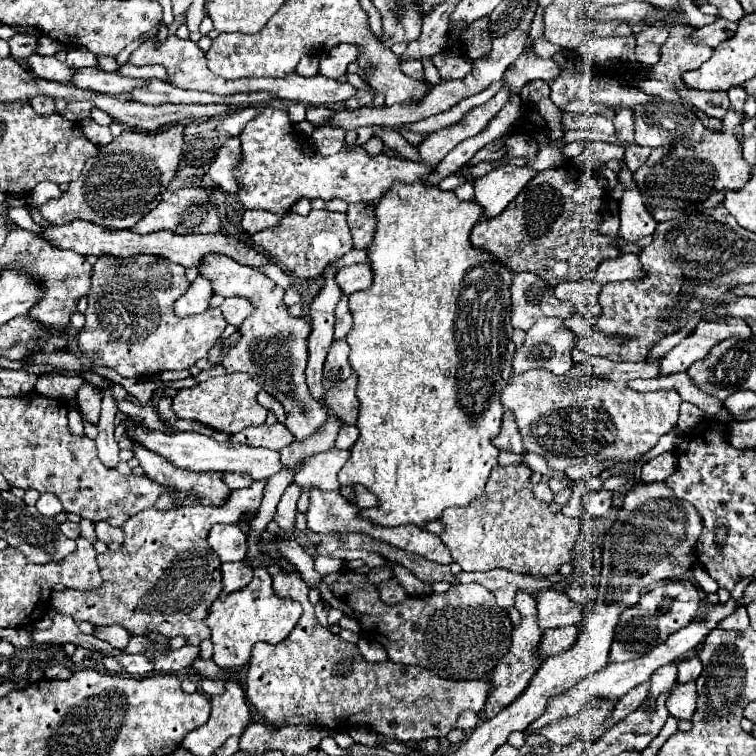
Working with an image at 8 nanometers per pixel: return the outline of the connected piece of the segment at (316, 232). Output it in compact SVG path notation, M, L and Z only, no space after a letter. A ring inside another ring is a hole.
M326 209L310 211L306 217L290 211L284 215L280 225L254 233L252 241L256 245L260 245L268 255L272 255L292 275L302 277L302 279L322 275L322 271L328 263L344 257L352 249L346 213L332 213Z

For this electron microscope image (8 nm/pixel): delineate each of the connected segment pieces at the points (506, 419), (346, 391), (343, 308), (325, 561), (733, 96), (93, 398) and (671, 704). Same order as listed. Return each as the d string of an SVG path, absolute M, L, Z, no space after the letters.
M506 411L504 417L502 417L502 427L500 427L500 433L492 439L492 443L498 447L498 449L506 449L506 451L514 451L514 453L522 453L522 437L518 433L518 427L516 427L516 421L512 417L512 411Z
M352 373L346 381L338 383L330 391L326 391L326 395L322 399L322 405L326 409L330 409L334 415L338 415L340 421L346 425L354 425L358 421L360 403L356 397L356 383L358 383L358 377L356 377L356 373Z
M348 295L336 305L336 323L334 323L334 339L346 339L346 333L352 329L352 315L348 311Z
M316 557L314 563L316 563L318 573L336 573L344 565L342 559L332 559L332 557Z
M738 85L730 88L727 91L730 103L733 105L733 107L738 111L738 113L741 113L744 108L744 103L747 98L747 93L745 91L744 85Z
M84 381L82 387L78 389L78 401L80 401L84 415L96 425L98 417L100 417L100 395L96 391L96 385Z
M694 681L674 687L668 699L668 711L678 721L692 721L692 715L696 711L696 683Z

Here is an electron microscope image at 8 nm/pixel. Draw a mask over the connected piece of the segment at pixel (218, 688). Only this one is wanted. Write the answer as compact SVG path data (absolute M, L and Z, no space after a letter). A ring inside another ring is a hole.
M204 679L202 681L202 691L212 697L212 695L220 695L224 693L224 681L222 679Z

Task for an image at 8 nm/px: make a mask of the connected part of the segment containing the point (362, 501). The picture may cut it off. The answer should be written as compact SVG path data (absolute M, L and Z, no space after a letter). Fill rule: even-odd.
M356 489L356 507L370 509L372 505L376 505L376 497L372 497L372 493L368 493L366 489Z

